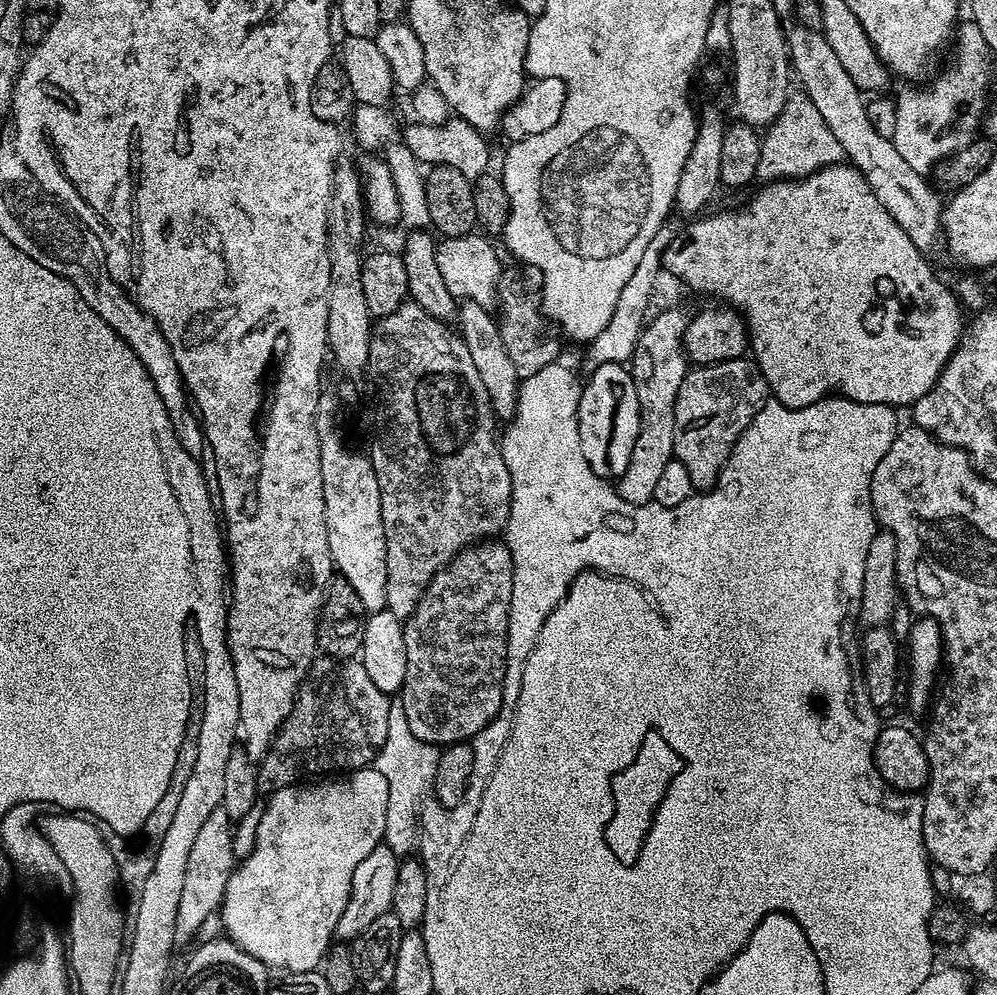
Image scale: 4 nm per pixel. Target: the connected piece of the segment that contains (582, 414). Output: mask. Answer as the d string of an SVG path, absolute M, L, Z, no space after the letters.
M623 363L600 365L591 373L578 402L578 434L594 474L612 482L630 466L634 442L638 442L640 433L640 399L638 390L634 390L632 373Z

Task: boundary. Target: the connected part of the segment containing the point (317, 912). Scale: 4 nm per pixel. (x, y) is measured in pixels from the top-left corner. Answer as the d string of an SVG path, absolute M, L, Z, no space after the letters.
M375 766L357 768L341 776L344 776L341 780L328 778L303 786L278 788L271 793L267 797L268 802L263 805L255 847L236 864L226 884L218 919L228 931L225 932L227 939L233 940L242 951L258 958L269 969L285 968L288 972L305 974L321 967L352 894L354 870L358 870L370 850L385 839L388 810L386 778L382 778Z

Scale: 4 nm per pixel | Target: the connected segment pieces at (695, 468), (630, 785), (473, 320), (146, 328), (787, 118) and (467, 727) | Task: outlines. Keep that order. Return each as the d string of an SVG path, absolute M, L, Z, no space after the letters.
M748 358L727 360L717 364L701 364L689 370L686 378L682 378L682 387L678 389L678 398L674 402L674 450L672 454L675 459L682 462L682 466L686 466L693 489L707 490L716 487L720 472L730 458L733 446L750 426L753 418L764 409L769 399L768 383L764 375L760 373L760 366Z
M648 736L642 742L642 750L638 754L634 754L628 764L624 764L622 768L618 768L610 774L610 778L608 778L610 816L602 828L602 840L604 840L604 846L608 848L608 852L612 848L614 850L622 848L626 852L618 852L620 856L624 856L624 854L632 856L636 852L636 858L638 858L642 836L650 838L650 834L658 822L658 814L662 810L662 804L670 796L672 784L684 772L686 770L678 768L676 754L670 752L658 736Z
M463 301L458 308L458 325L461 335L464 337L464 344L470 350L470 358L486 385L490 394L492 409L497 421L508 422L518 411L518 397L522 378L516 369L516 359L506 350L506 342L502 342L500 325L495 315L487 308L478 306L478 302Z
M98 258L98 276L96 276L96 282L98 282L98 286L110 286L114 294L122 294L118 296L118 302L124 302L124 308L126 308L126 306L133 308L134 306L134 312L138 310L138 316L142 318L142 324L144 324L144 326L140 328L140 332L138 332L140 336L136 338L136 345L132 348L134 354L138 354L140 364L146 366L146 370L154 382L154 386L158 390L158 394L170 414L172 425L178 434L180 444L193 456L193 459L211 459L212 450L208 447L208 440L204 436L202 421L198 415L197 409L190 403L190 393L186 387L179 362L176 360L175 354L172 352L172 347L168 344L168 340L164 336L164 332L157 326L155 318L143 312L143 310L136 305L136 301L108 275L106 258Z
M807 94L799 95L789 95L784 109L763 133L760 141L761 160L758 162L757 172L764 172L764 182L785 178L806 178L812 172L825 168L827 164L838 164L845 159L838 138L834 138L834 134L830 132L830 126L826 124L826 118L822 118L822 114L818 112L818 106L814 106L814 102Z
M489 538L463 552L460 552L447 566L433 578L428 584L427 591L421 596L416 604L414 614L408 617L404 624L404 637L406 638L406 660L408 662L408 673L404 679L402 689L402 707L410 728L414 730L414 736L422 742L435 746L447 746L451 744L462 744L471 741L473 736L478 735L482 726L490 723L494 717L504 707L504 671L506 670L506 642L508 641L508 615L512 605L512 590L517 585L514 578L514 562L512 561L512 551L507 543L496 538Z

